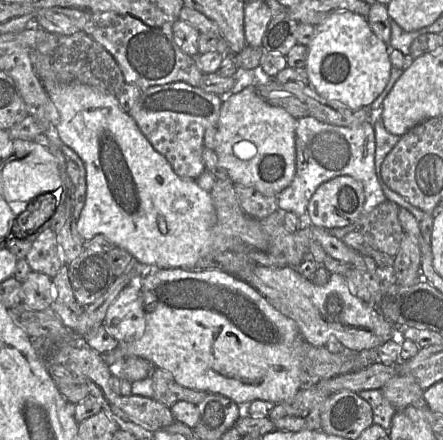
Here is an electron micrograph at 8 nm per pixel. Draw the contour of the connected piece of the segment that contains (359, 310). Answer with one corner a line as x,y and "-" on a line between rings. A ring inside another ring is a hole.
256,264
253,273
251,274
251,279
249,283
251,286
253,286
267,301
279,312
284,314
285,316
289,317
295,323
297,324
299,331
301,333
302,338
308,342
309,344
313,346
325,346
326,343
330,340
330,338
335,338
338,341
340,341
344,347
349,348
351,350
355,351
361,351
361,350
368,350
368,349
377,349
382,344
386,343
389,340
394,340
398,342
401,345
402,340
406,340
402,338
401,334
401,328
395,327
388,321
386,321
380,314
378,314
368,303
364,302
357,296
353,295
350,291
350,288
348,286
347,280
344,275
332,273
329,275
328,282
324,285
318,286
313,284
310,280
304,278
297,270
296,268
292,268
290,266
285,267
269,267
269,266
263,266
260,264

